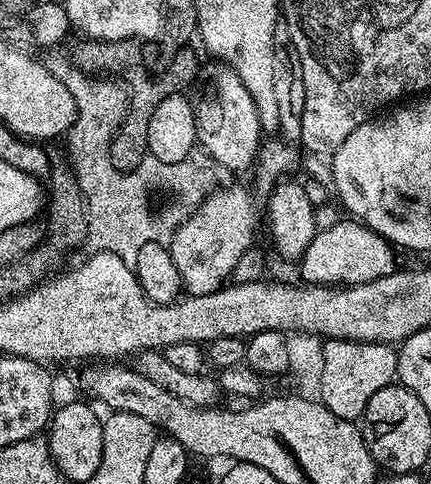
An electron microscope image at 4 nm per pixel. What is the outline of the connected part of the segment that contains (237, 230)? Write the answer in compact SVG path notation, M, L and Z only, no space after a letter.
M223 188L220 192L212 191L203 203L174 229L175 236L169 241L171 257L179 271L179 278L187 296L204 296L213 294L218 288L224 287L230 281L233 266L241 259L241 254L256 243L255 227L261 220L261 212L255 209L255 200L243 188Z

